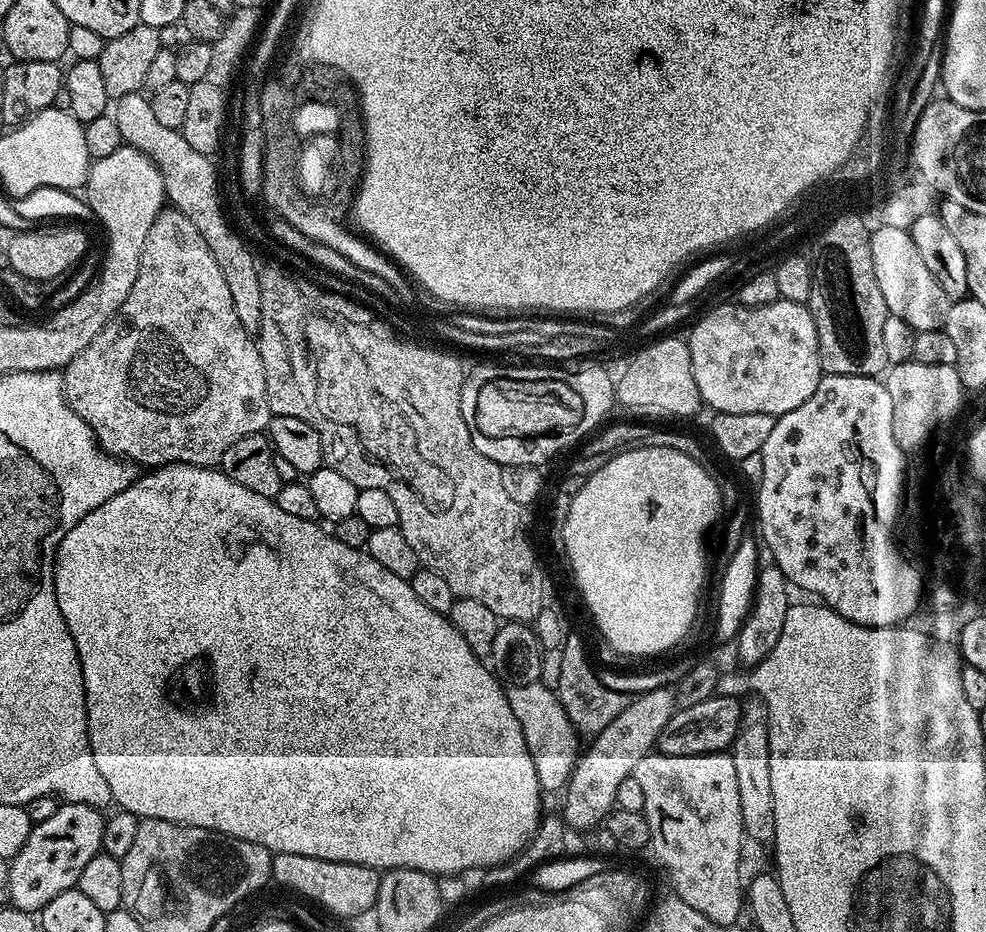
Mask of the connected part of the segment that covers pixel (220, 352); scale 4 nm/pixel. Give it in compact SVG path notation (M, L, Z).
M165 207L158 214L154 226L150 226L150 234L146 234L146 246L142 250L142 258L138 262L138 278L134 278L134 286L130 286L130 294L126 294L126 302L106 322L106 326L82 354L78 354L63 369L64 396L68 404L90 426L105 452L111 456L123 458L137 466L147 466L155 470L165 464L194 464L197 466L219 465L222 454L247 436L255 436L267 429L272 419L272 411L266 402L266 378L262 370L262 358L257 341L242 326L238 314L234 314L234 298L230 298L230 289L226 287L226 278L222 278L222 270L218 270L218 262L214 262L214 254L210 254L210 246L202 238L198 230L194 230L194 222L186 218L179 208Z

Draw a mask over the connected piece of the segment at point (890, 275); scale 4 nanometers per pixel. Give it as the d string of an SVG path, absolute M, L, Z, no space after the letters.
M881 223L879 227L871 229L870 254L874 258L874 278L878 278L878 290L882 290L889 316L902 318L902 322L915 332L941 327L950 302L942 286L938 286L938 281L934 279L934 274L930 274L922 263L911 231L886 223Z

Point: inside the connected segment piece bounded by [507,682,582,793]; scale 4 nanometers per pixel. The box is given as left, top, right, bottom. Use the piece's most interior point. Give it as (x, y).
(553, 741)

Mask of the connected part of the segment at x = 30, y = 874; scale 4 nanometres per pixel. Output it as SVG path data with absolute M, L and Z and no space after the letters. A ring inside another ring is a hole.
M64 802L57 807L54 814L50 814L50 818L46 818L46 822L33 824L25 845L18 850L8 865L8 898L11 907L36 914L48 905L50 898L58 898L58 894L75 888L78 874L82 874L86 862L90 862L90 858L94 858L96 853L101 851L100 843L105 819L105 813L99 808L92 808L89 804Z

